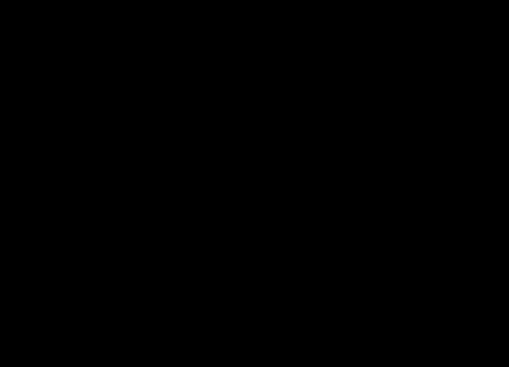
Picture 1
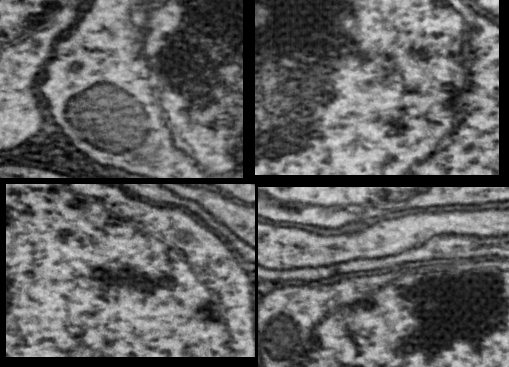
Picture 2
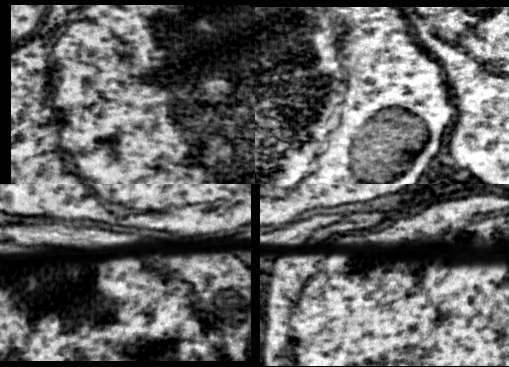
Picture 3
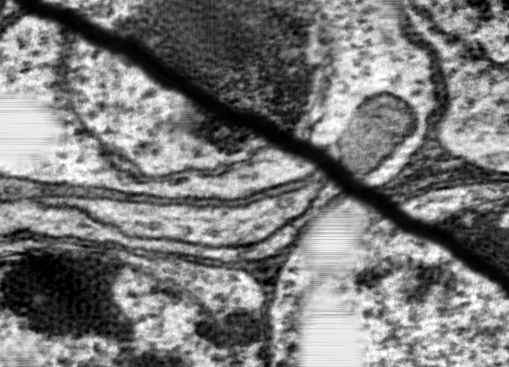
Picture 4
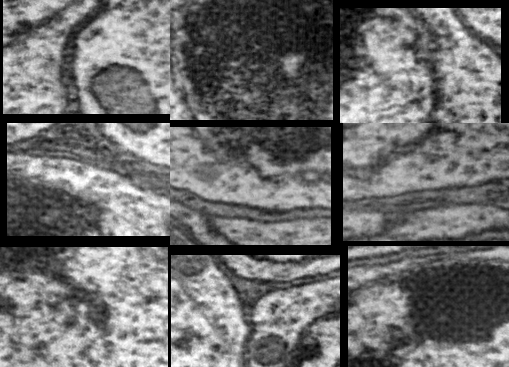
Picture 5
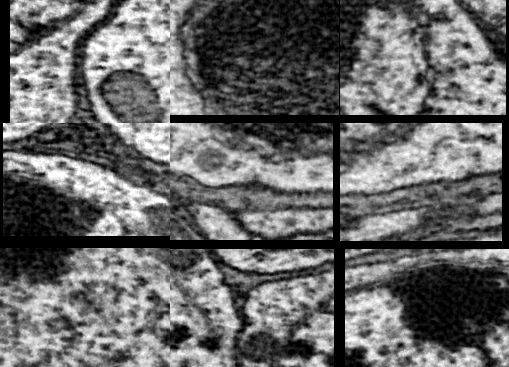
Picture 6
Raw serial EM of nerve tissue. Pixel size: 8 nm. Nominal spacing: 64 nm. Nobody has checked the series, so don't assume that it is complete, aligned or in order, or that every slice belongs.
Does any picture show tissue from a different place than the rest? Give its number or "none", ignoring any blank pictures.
none

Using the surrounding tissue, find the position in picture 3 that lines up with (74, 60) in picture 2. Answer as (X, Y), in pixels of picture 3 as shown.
(422, 85)

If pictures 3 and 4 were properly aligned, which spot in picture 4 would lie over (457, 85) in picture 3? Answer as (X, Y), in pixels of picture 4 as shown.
(450, 79)

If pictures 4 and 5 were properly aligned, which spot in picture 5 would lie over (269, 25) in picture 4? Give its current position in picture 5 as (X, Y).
(222, 5)

